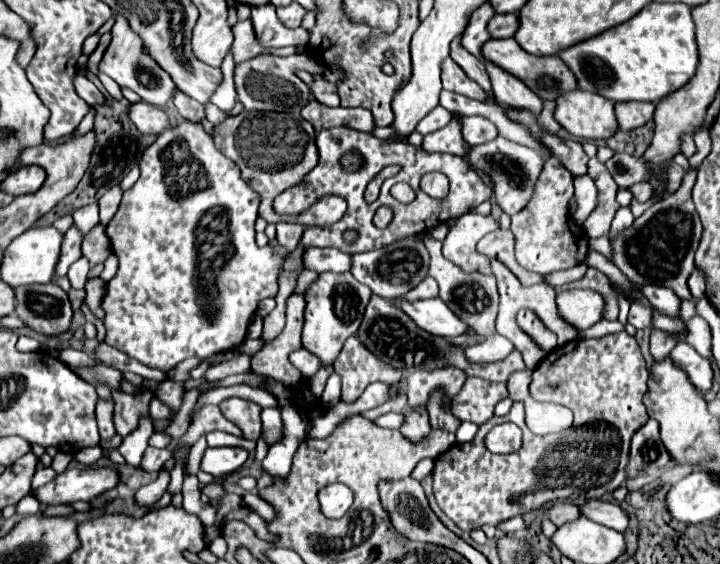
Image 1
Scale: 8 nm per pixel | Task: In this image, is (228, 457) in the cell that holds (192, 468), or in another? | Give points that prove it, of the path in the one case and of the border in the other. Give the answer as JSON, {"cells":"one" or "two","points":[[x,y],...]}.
{"cells":"two","points":[[201,471],[200,464],[202,463],[202,456],[204,456],[206,448],[209,448]]}

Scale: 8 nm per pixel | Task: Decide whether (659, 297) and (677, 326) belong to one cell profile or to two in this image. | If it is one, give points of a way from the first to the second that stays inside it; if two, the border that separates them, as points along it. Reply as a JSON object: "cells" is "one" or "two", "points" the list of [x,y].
{"cells":"two","points":[[653,309],[658,310],[658,312],[660,312],[660,314],[664,314],[664,316],[674,318],[674,320],[681,319]]}

